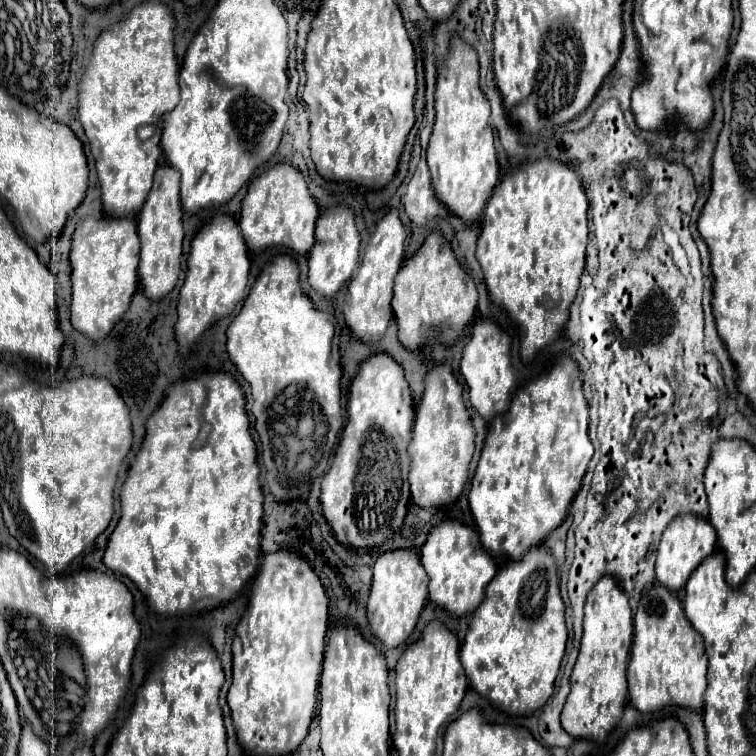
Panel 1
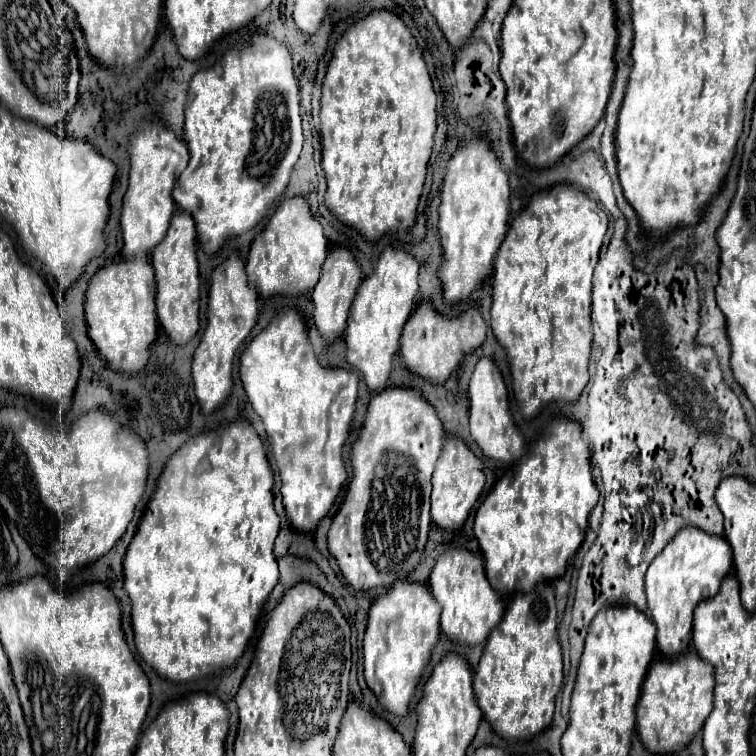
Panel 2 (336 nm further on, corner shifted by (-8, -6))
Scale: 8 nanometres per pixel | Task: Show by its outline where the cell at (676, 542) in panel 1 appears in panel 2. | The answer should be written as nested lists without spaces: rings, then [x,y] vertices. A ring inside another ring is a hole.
[[[695,526],[681,528],[651,562],[645,574],[645,592],[649,616],[657,626],[657,650],[663,656],[681,656],[689,648],[695,606],[719,592],[731,566],[733,554],[729,542],[723,536],[711,536]]]

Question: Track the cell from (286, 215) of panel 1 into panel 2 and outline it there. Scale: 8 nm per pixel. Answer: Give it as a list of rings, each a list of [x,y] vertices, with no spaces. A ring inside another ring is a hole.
[[[287,198],[283,200],[265,230],[253,240],[249,258],[247,258],[247,278],[263,298],[271,296],[291,296],[305,294],[315,288],[321,266],[325,262],[329,250],[329,240],[323,234],[319,220],[309,212],[309,206],[303,198]]]

